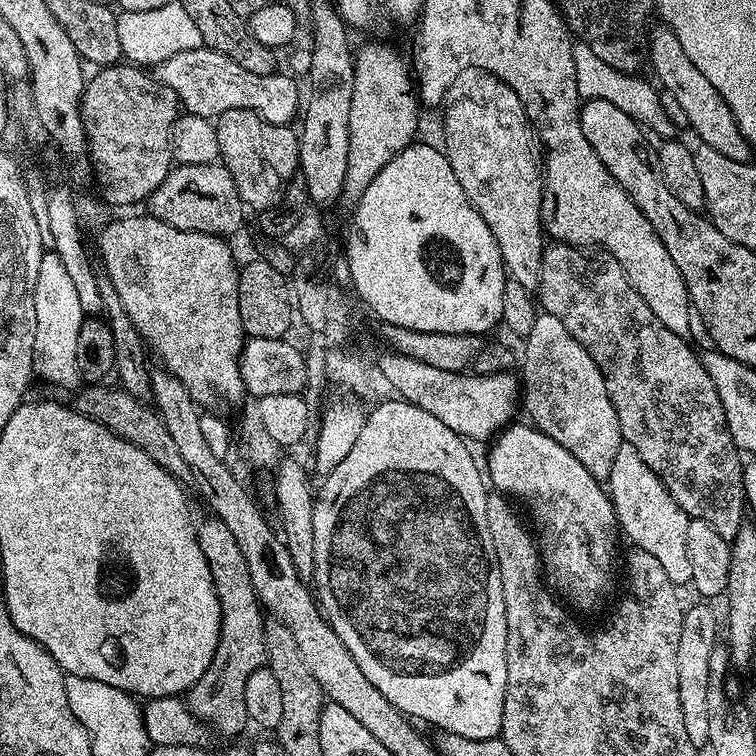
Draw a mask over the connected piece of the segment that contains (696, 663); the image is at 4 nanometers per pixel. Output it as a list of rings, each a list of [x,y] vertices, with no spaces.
[[[696,602],[682,618],[682,634],[678,634],[678,698],[682,698],[682,722],[686,722],[686,735],[697,750],[703,749],[710,738],[712,707],[708,701],[710,678],[710,654],[717,647],[716,616],[707,608],[707,603]]]

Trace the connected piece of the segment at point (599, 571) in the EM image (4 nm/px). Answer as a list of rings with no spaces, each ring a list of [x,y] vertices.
[[[539,434],[508,435],[497,435],[491,441],[492,449],[488,452],[488,468],[486,464],[487,479],[497,493],[513,501],[521,500],[532,511],[532,516],[536,519],[535,531],[538,533],[540,563],[547,583],[573,609],[592,608],[607,594],[608,587],[612,584],[612,575],[616,572],[618,525],[612,497],[608,495],[605,485],[595,480],[590,470],[586,470],[586,466],[582,466],[582,462],[578,462],[578,458],[574,458],[574,454],[566,450],[566,446],[558,446],[554,438]]]

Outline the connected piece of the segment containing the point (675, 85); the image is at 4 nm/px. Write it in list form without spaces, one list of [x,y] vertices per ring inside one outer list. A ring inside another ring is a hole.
[[[667,26],[653,27],[648,38],[647,63],[652,64],[652,72],[660,79],[659,87],[665,93],[676,99],[682,115],[688,119],[690,127],[696,131],[699,143],[710,150],[718,150],[726,158],[734,158],[734,162],[749,162],[753,159],[754,149],[748,144],[748,140],[742,134],[742,130],[736,125],[734,114],[730,106],[724,100],[720,89],[715,88],[708,81],[706,74],[690,62],[686,50],[682,50],[682,42],[673,34]]]

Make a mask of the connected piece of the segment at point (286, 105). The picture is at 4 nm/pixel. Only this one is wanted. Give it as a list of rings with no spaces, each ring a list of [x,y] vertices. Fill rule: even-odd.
[[[212,48],[182,50],[155,65],[154,75],[159,84],[174,90],[181,105],[194,116],[215,118],[226,110],[250,110],[271,124],[291,125],[302,108],[302,92],[296,89],[297,81],[291,75],[250,74],[250,70],[242,70],[238,62]]]

